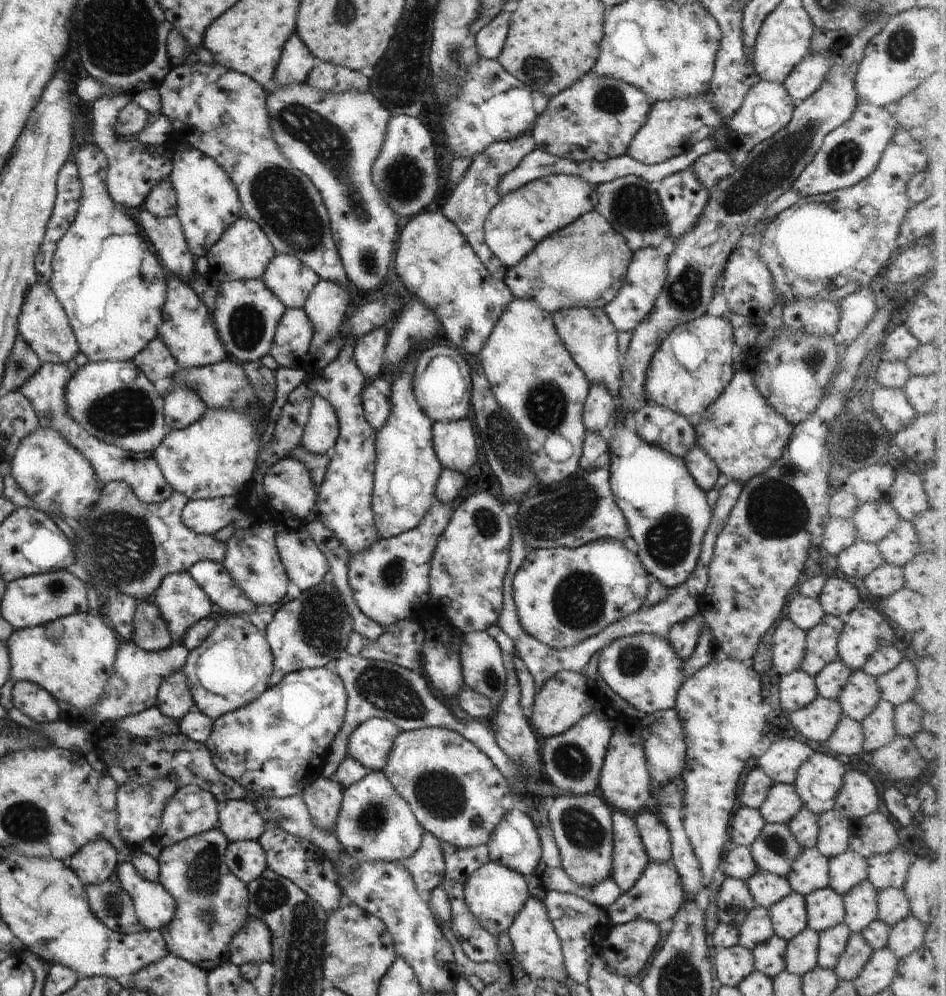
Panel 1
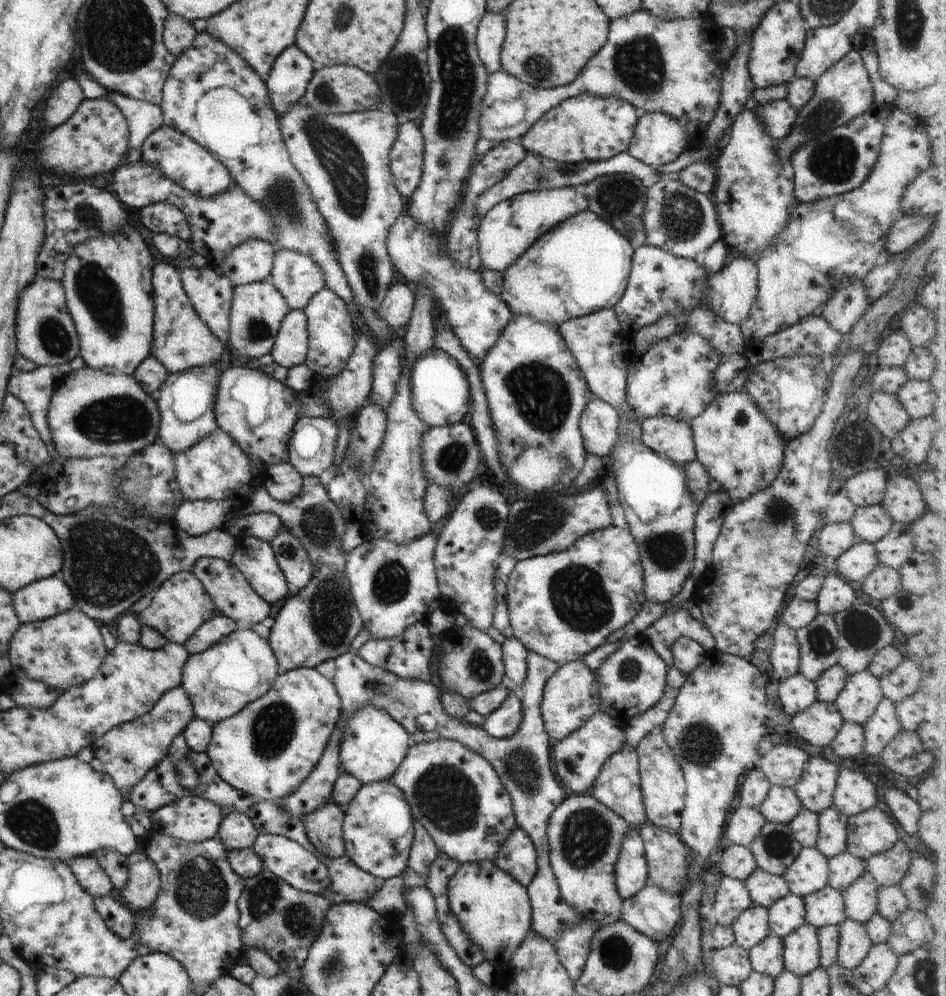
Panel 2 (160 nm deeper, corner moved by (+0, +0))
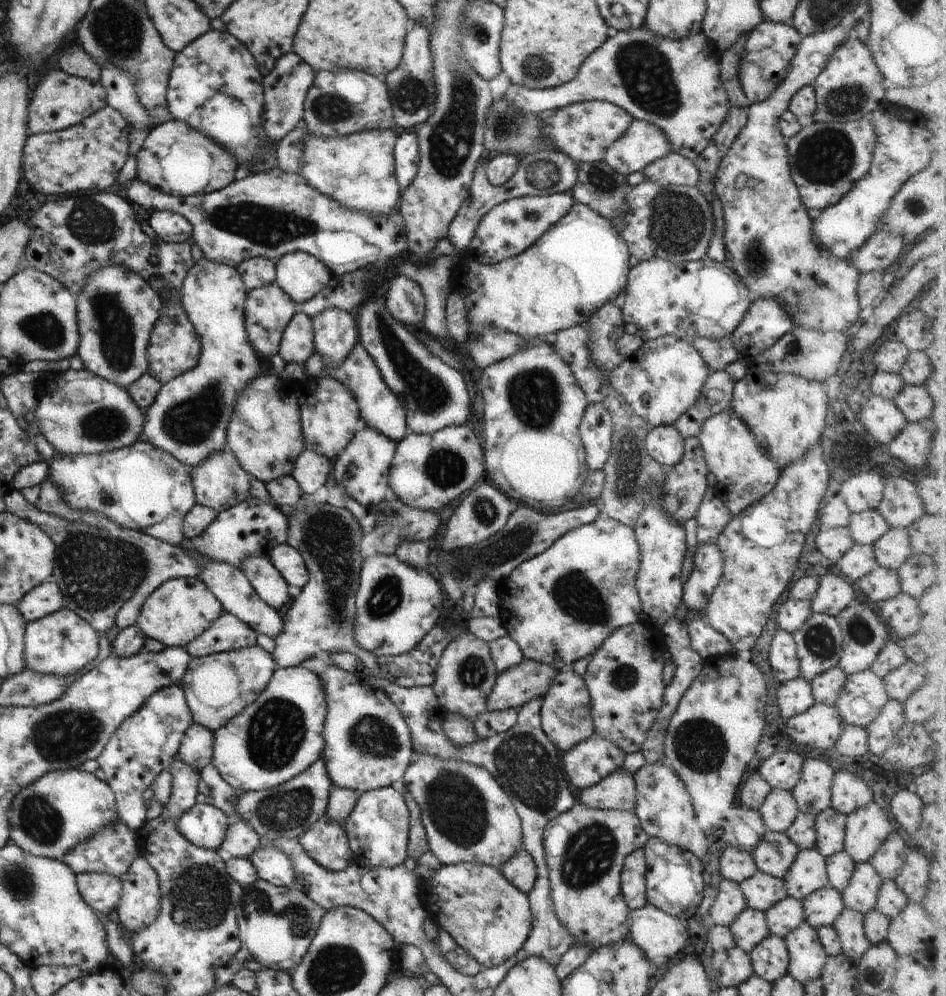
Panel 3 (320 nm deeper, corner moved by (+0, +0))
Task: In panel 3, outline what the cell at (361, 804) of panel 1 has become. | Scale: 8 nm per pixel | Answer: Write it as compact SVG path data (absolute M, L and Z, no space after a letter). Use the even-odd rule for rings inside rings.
M384 787L361 793L343 829L347 832L354 864L369 868L402 865L407 857L409 811L399 787Z

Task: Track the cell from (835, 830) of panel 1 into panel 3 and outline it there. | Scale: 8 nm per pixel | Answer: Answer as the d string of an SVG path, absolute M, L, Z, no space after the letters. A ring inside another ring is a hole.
M827 808L815 816L817 839L815 848L822 856L828 858L837 852L844 851L845 824L847 815L836 809Z

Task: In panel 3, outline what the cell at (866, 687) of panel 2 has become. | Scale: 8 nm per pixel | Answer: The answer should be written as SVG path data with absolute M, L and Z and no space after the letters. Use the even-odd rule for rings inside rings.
M866 669L848 675L834 707L846 725L865 729L880 714L888 699L883 678Z

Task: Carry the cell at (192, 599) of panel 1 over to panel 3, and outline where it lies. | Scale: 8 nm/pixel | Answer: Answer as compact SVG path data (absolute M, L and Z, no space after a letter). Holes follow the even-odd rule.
M178 577L158 585L140 607L136 626L148 639L156 639L167 647L185 647L200 636L224 612L222 603L214 596L207 584L196 577Z

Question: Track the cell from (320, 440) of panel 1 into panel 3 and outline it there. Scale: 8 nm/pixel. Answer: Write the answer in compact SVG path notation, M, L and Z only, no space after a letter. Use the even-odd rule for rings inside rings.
M305 448L295 460L291 475L304 493L314 494L324 486L328 475L333 472L333 463L315 449Z

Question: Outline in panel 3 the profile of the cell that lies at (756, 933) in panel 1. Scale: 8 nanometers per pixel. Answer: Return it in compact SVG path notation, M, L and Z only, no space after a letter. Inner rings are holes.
M746 907L738 915L729 929L736 947L747 953L770 935L764 912L750 907Z

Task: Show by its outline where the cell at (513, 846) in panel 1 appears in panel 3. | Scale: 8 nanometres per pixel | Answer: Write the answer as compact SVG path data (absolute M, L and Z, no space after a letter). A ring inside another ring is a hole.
M524 848L520 849L508 862L501 866L501 873L506 880L528 894L537 879L537 868L534 859Z

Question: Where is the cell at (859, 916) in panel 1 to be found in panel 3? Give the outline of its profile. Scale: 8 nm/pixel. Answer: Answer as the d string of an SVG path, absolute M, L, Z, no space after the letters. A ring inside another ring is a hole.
M855 863L855 869L848 886L841 892L845 908L861 912L863 915L876 908L878 889L882 878L872 863Z

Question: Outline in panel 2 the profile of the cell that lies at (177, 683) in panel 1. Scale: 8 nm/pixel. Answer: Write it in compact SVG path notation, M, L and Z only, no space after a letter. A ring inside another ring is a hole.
M181 686L170 689L154 703L149 713L136 717L136 720L119 724L94 740L90 744L94 758L102 764L104 772L121 794L129 796L145 774L168 756L172 741L183 734L186 725L194 717L193 706L186 691Z

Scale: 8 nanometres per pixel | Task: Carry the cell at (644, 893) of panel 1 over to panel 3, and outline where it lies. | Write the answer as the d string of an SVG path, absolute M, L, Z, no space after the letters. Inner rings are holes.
M646 904L636 911L630 910L628 926L628 940L640 948L656 970L668 960L672 960L689 942L688 933L686 933L687 922L662 912L654 905Z

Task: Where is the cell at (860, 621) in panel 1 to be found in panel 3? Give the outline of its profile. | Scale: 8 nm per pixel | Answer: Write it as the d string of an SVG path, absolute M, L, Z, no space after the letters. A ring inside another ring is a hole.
M859 603L855 606L847 606L836 616L840 625L843 639L842 652L839 666L847 675L851 675L872 666L881 648L884 648L888 638L887 627L880 619L875 607L869 603Z

